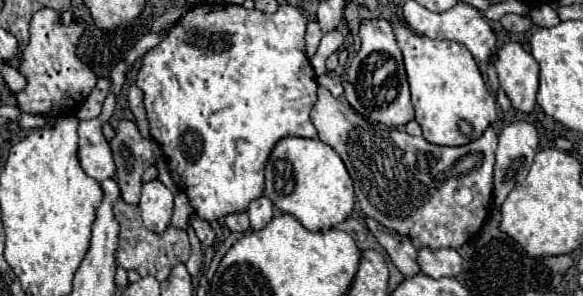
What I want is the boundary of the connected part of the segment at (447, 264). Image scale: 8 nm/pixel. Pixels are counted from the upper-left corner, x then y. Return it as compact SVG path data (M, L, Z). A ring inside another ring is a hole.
M421 248L417 258L421 272L431 278L443 278L443 276L457 276L463 266L463 258L453 248Z

